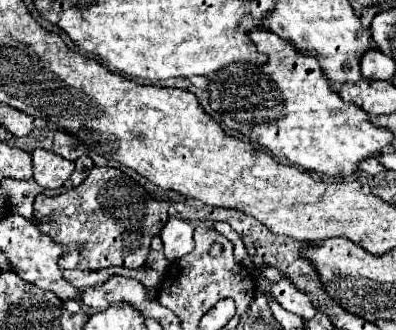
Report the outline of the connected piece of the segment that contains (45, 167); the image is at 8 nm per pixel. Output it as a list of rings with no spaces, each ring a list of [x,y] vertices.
[[[33,150],[33,178],[43,188],[59,188],[73,172],[73,162],[49,150]]]

